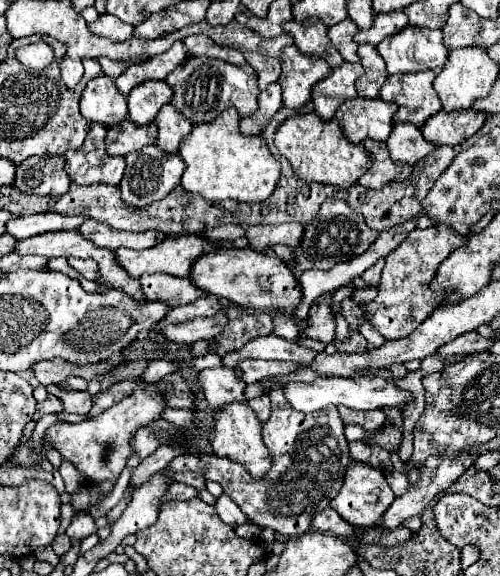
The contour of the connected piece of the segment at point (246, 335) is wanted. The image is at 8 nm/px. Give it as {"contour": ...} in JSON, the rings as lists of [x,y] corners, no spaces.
{"contour":[[[231,307],[227,311],[227,317],[229,317],[229,323],[225,331],[217,337],[221,339],[221,347],[217,347],[217,341],[211,341],[209,353],[223,355],[225,351],[243,347],[247,341],[255,337],[273,333],[273,321],[271,321],[271,315],[267,313],[245,313],[245,311],[239,311],[237,307]]]}

